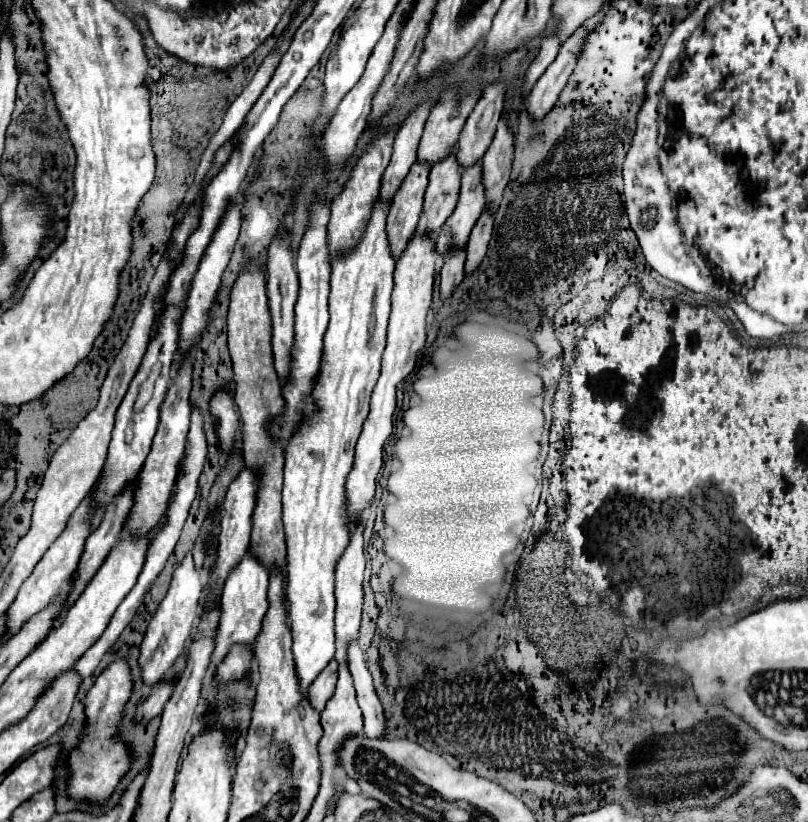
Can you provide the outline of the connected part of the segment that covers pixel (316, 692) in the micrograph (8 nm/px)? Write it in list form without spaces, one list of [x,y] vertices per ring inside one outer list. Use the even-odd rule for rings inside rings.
[[[331,659],[331,663],[323,669],[323,673],[315,679],[315,683],[311,685],[311,699],[309,699],[309,703],[311,703],[311,707],[315,709],[315,711],[323,711],[323,707],[325,707],[325,703],[327,703],[327,699],[333,695],[333,691],[335,691],[335,683],[337,683],[337,661],[335,659]]]

